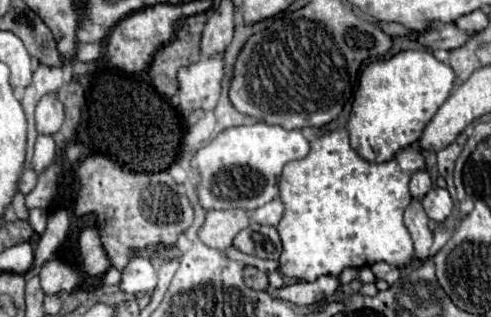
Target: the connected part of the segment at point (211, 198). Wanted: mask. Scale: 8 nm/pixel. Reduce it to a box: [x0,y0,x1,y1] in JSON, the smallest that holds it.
[191,123,309,211]

